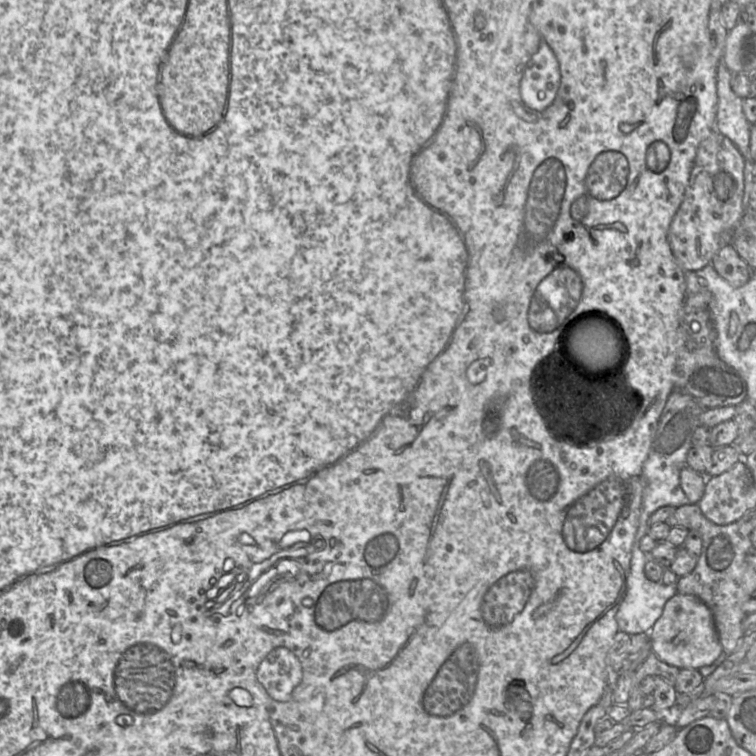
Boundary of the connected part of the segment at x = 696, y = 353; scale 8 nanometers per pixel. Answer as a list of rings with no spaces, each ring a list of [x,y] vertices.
[[[709,291],[686,297],[681,312],[681,346],[674,373],[674,390],[690,395],[703,410],[736,407],[747,399],[747,386],[743,378],[716,353],[716,330],[709,310],[711,301]]]

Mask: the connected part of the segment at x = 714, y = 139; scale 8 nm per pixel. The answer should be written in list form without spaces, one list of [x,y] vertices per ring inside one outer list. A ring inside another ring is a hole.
[[[716,129],[704,138],[697,149],[683,200],[668,229],[668,242],[679,266],[685,272],[702,269],[725,245],[731,244],[734,230],[743,215],[744,159],[734,143]]]

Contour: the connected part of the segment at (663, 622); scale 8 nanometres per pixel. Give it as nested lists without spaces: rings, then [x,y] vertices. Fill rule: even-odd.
[[[676,593],[670,598],[650,633],[652,652],[663,662],[678,669],[700,669],[714,663],[723,648],[711,610],[693,595]]]

